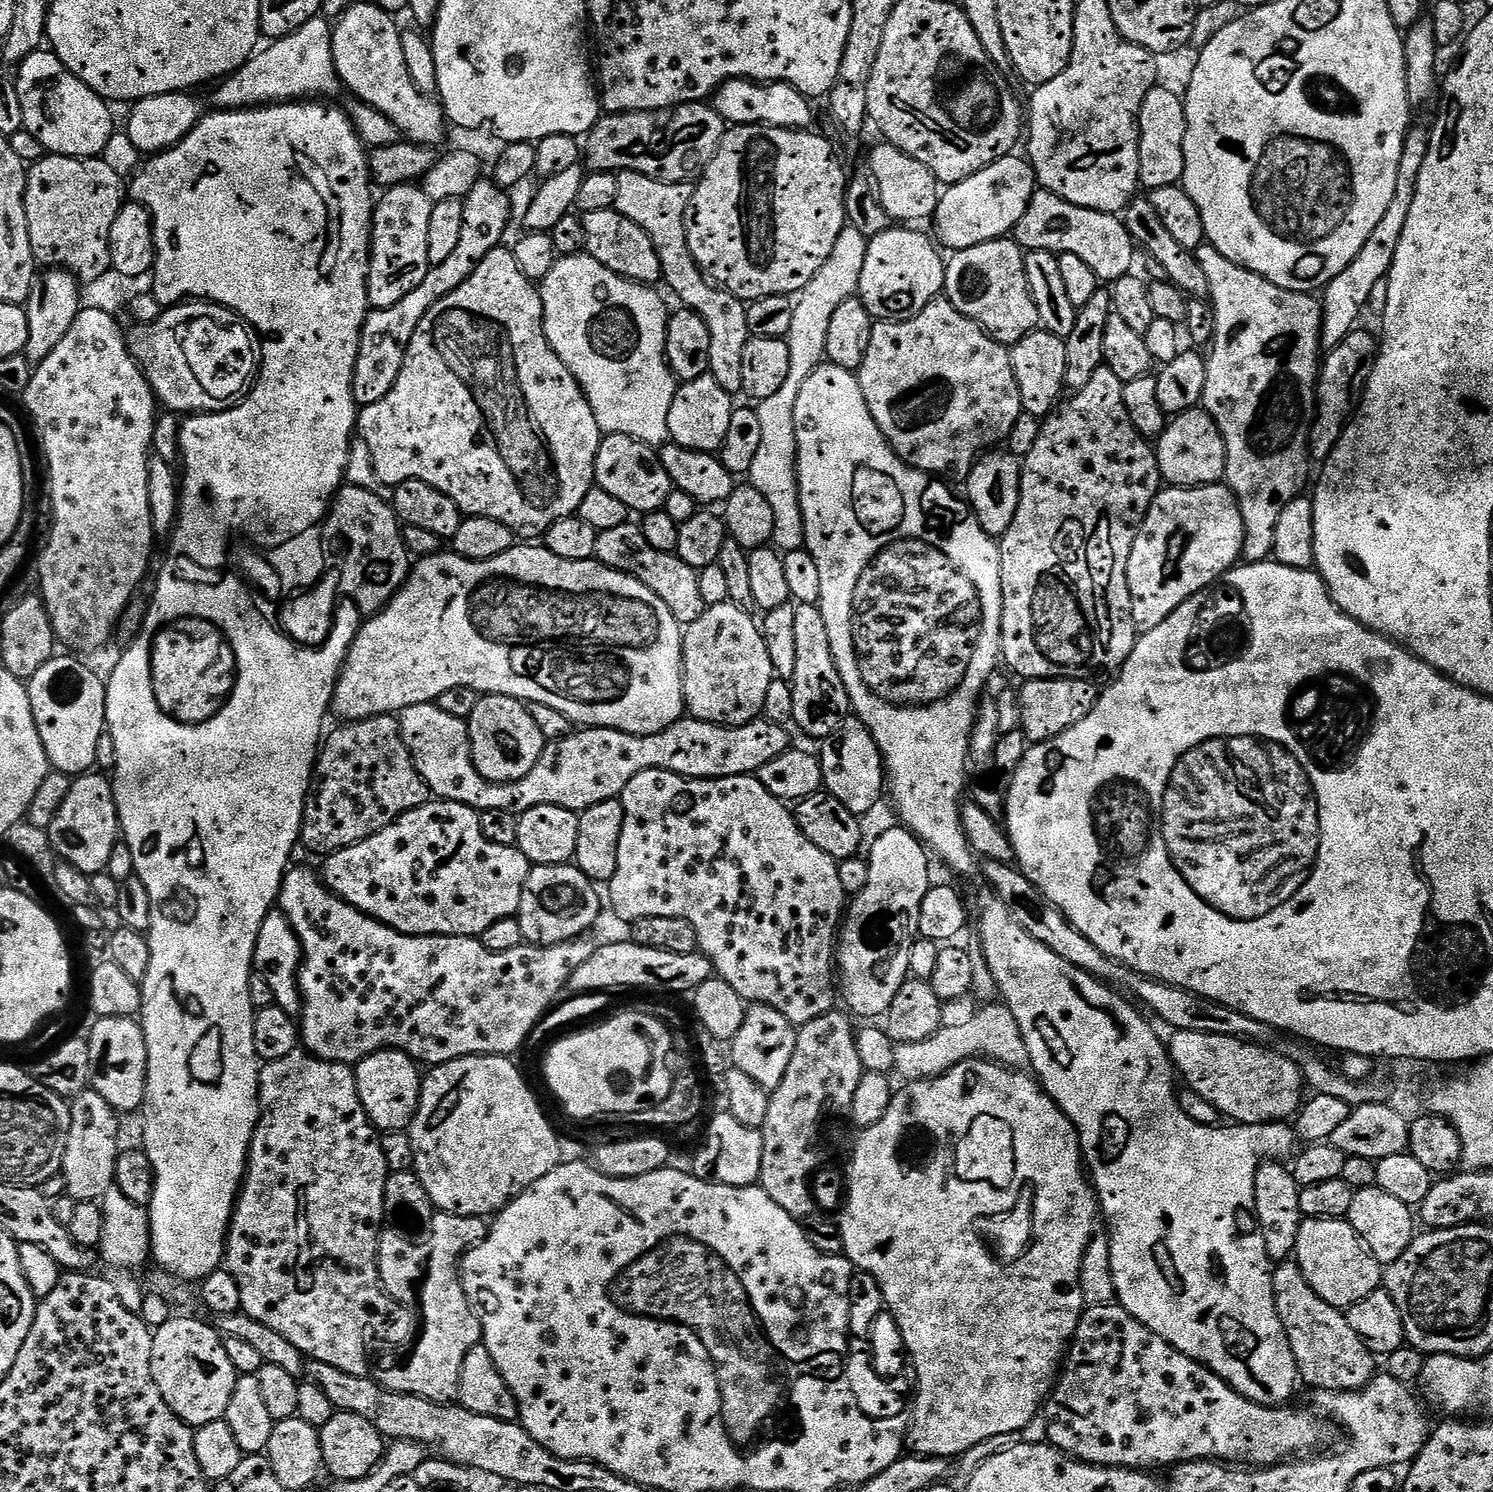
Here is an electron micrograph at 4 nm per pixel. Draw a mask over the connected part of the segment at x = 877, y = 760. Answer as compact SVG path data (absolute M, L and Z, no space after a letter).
M849 714L838 726L838 730L834 730L834 734L824 737L819 748L818 755L827 795L842 802L842 806L846 806L846 810L850 810L855 816L867 817L867 812L879 802L880 795L883 792L885 795L886 792L884 757L880 755L870 730L859 716Z

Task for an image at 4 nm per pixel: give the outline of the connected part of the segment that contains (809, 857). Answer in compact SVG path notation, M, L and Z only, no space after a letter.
M657 768L634 774L634 778L626 782L626 790L618 799L624 807L622 838L618 838L618 870L614 870L614 878L606 884L618 919L635 922L642 918L682 918L690 922L690 926L694 926L694 934L698 934L696 947L711 962L713 973L734 986L734 990L738 990L740 997L749 1005L770 1006L778 1010L778 1014L786 1014L791 1024L809 1024L814 1022L814 1018L833 1011L835 1004L832 1003L838 1000L838 988L834 983L834 953L838 948L838 933L846 912L846 894L842 890L842 878L838 878L840 865L833 856L818 850L818 846L802 834L795 815L785 801L774 798L774 794L770 794L770 790L766 790L755 775L691 780L689 776L679 776Z

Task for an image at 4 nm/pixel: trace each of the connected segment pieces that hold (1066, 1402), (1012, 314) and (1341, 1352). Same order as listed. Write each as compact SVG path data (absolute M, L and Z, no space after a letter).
M1119 1303L1093 1304L1085 1307L1084 1313L1076 1327L1076 1334L1070 1341L1066 1352L1066 1359L1062 1364L1062 1371L1042 1408L1043 1416L1048 1420L1048 1443L1052 1447L1071 1456L1073 1460L1080 1460L1084 1464L1098 1464L1101 1468L1131 1468L1133 1470L1156 1470L1183 1464L1186 1460L1223 1460L1235 1462L1241 1466L1255 1466L1270 1468L1274 1464L1283 1464L1293 1458L1303 1457L1305 1454L1316 1454L1327 1449L1333 1443L1338 1428L1327 1415L1308 1408L1292 1408L1293 1406L1269 1406L1247 1400L1238 1394L1221 1378L1214 1374L1205 1364L1191 1360L1182 1354L1170 1342L1166 1342L1154 1330L1147 1328L1138 1318L1134 1318Z
M1012 238L982 242L961 252L952 252L947 257L944 269L943 295L962 315L980 325L989 336L993 336L999 344L1005 346L1016 344L1022 338L1026 338L1026 334L1037 331L1040 322L1038 306L1034 306L1034 298L1026 282L1024 252Z
M1284 1262L1272 1273L1274 1302L1278 1318L1286 1330L1290 1350L1294 1350L1296 1374L1312 1390L1322 1392L1357 1392L1377 1375L1378 1357L1354 1334L1347 1315L1341 1309L1330 1306L1306 1282L1299 1264Z

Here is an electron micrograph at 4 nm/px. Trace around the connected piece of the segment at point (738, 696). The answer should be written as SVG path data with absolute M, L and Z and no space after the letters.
M736 602L726 604L714 604L705 607L702 618L698 618L698 622L687 625L683 629L684 634L684 706L685 709L695 719L705 720L711 724L749 724L754 719L757 719L763 713L764 703L766 702L766 690L770 690L770 682L774 678L772 663L770 662L770 653L766 651L766 642L764 634L759 623L752 621L752 616L748 612L743 612L741 605Z

